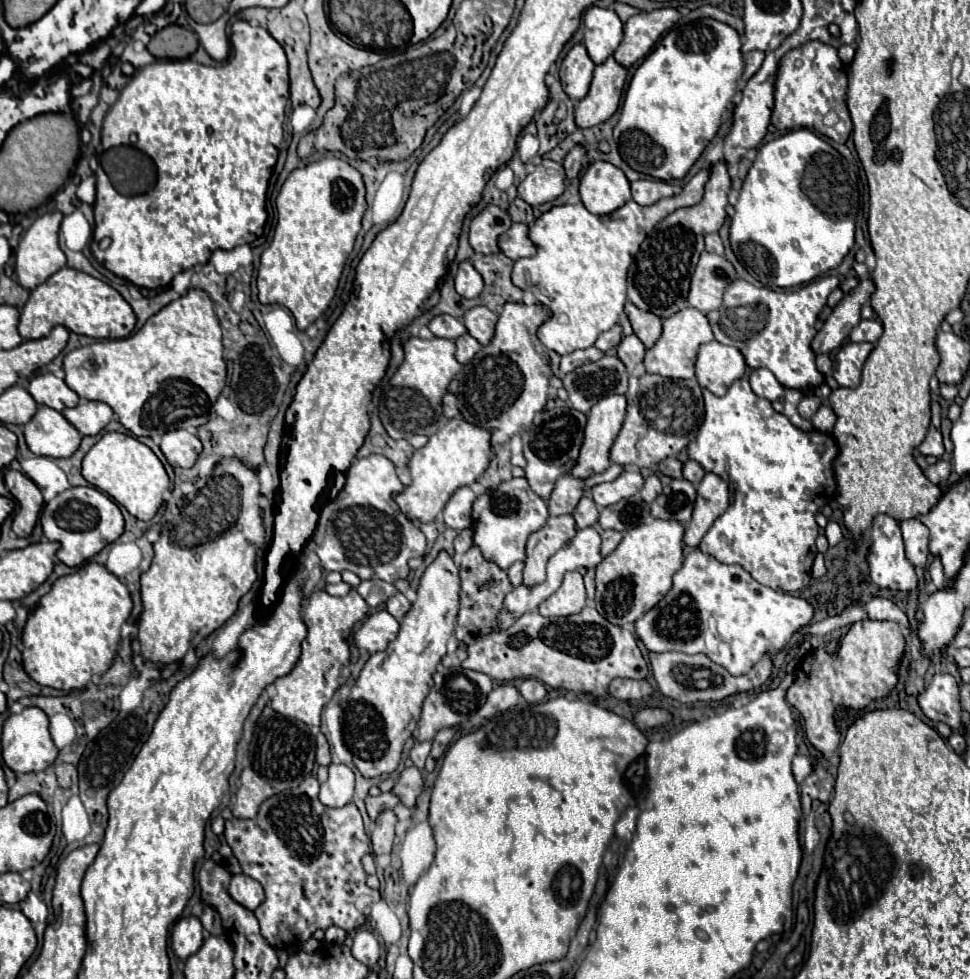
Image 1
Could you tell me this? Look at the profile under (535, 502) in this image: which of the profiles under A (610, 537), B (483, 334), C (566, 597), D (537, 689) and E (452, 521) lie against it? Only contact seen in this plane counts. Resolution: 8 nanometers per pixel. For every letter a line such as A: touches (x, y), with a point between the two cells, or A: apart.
A: apart
B: apart
C: apart
D: apart
E: touches (471, 509)

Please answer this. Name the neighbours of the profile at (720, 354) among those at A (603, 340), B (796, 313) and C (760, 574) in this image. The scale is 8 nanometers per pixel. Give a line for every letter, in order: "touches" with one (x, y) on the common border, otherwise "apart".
A: apart
B: touches (734, 348)
C: touches (726, 389)

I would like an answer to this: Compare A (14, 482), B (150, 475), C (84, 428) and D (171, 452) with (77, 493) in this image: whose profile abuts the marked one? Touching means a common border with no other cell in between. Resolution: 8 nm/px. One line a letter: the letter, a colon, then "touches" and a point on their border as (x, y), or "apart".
A: touches (40, 511)
B: touches (105, 493)
C: apart
D: apart

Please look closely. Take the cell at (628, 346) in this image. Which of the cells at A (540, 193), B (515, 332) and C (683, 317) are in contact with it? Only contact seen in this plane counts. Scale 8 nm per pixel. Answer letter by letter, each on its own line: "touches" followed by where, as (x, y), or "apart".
A: apart
B: apart
C: touches (643, 356)

